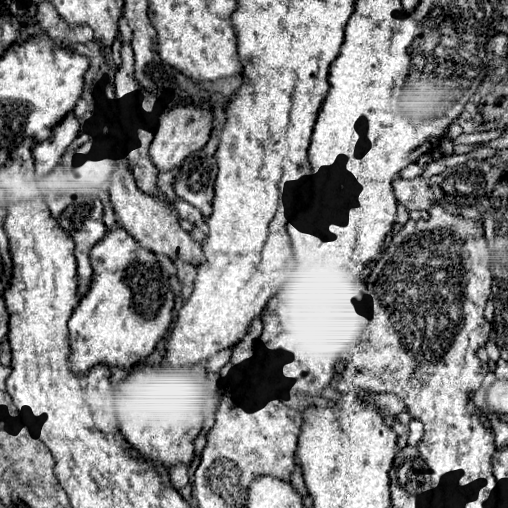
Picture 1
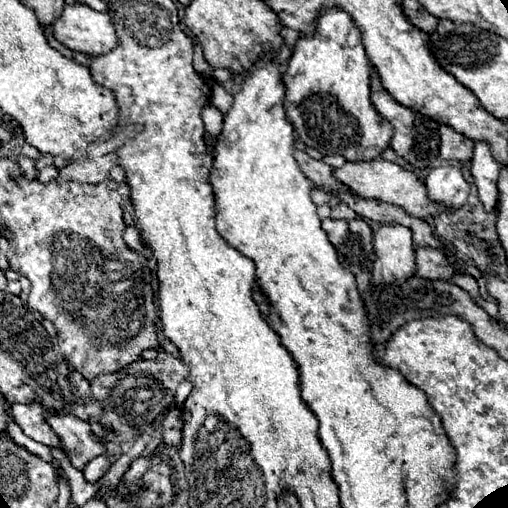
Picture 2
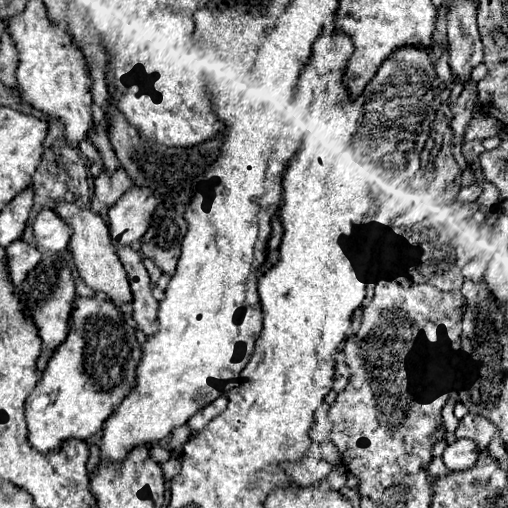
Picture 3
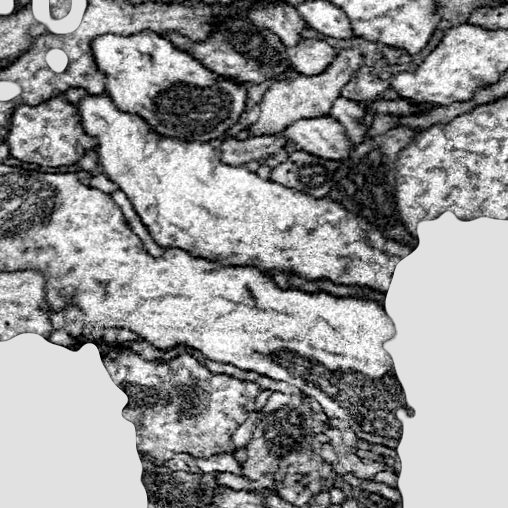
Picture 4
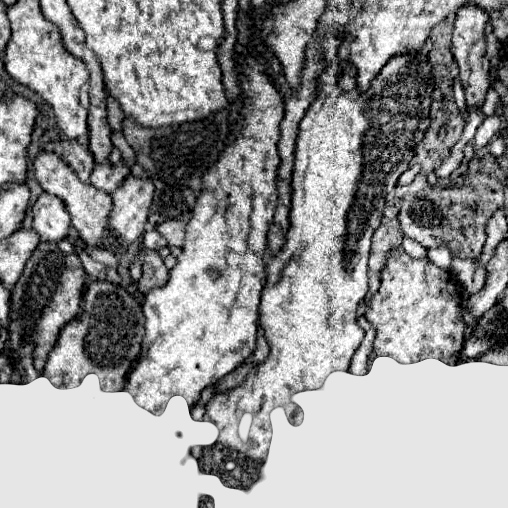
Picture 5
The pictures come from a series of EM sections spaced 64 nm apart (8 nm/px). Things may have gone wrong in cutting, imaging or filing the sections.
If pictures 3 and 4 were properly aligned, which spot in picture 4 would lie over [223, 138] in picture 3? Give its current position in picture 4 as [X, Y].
[406, 233]

